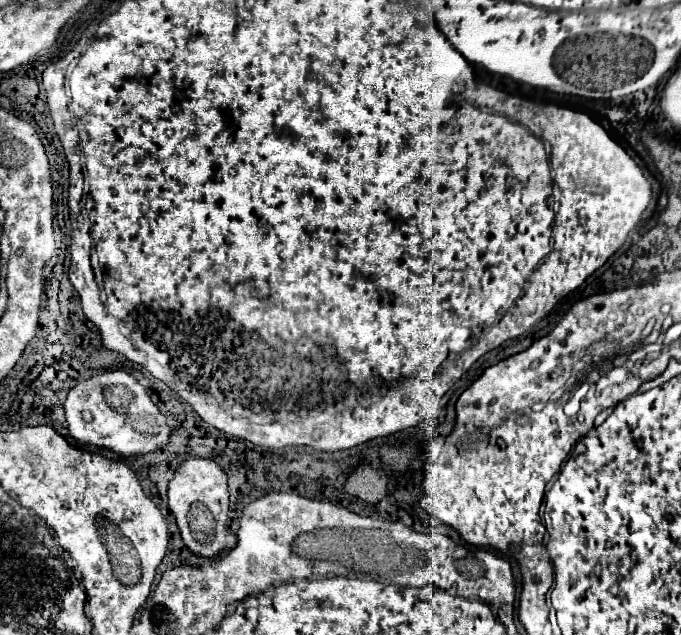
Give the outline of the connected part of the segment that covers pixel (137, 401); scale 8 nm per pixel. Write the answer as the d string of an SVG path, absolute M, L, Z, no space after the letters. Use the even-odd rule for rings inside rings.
M108 370L104 374L78 382L68 392L64 410L72 438L76 438L82 444L110 448L120 456L160 450L170 438L166 418L150 400L146 388L132 374L122 370Z

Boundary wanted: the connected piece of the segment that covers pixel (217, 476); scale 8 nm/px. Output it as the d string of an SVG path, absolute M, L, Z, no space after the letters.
M190 456L174 472L174 478L168 482L168 508L176 518L180 536L184 544L200 556L216 556L224 548L234 546L234 536L228 536L226 518L228 518L228 478L224 470L210 458Z

